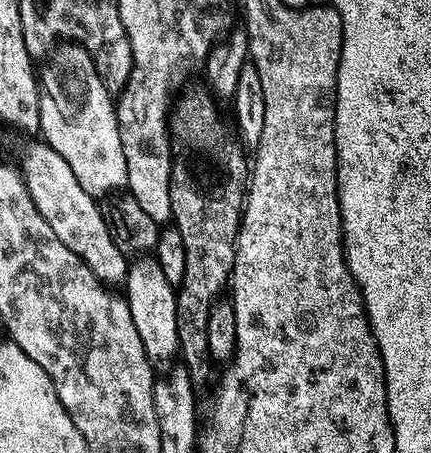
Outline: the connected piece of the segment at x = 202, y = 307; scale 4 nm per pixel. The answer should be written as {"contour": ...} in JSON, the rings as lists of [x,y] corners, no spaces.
{"contour":[[[203,91],[184,96],[178,104],[175,102],[168,115],[168,146],[172,156],[168,211],[169,214],[174,214],[173,226],[177,227],[184,241],[184,277],[176,287],[178,355],[181,366],[186,368],[188,377],[196,389],[211,386],[212,360],[208,353],[208,313],[214,300],[227,290],[230,275],[234,272],[238,226],[242,223],[242,209],[248,190],[248,155],[245,155],[247,152],[232,127],[230,132],[229,125],[222,120],[217,105],[213,103],[215,100]]]}

